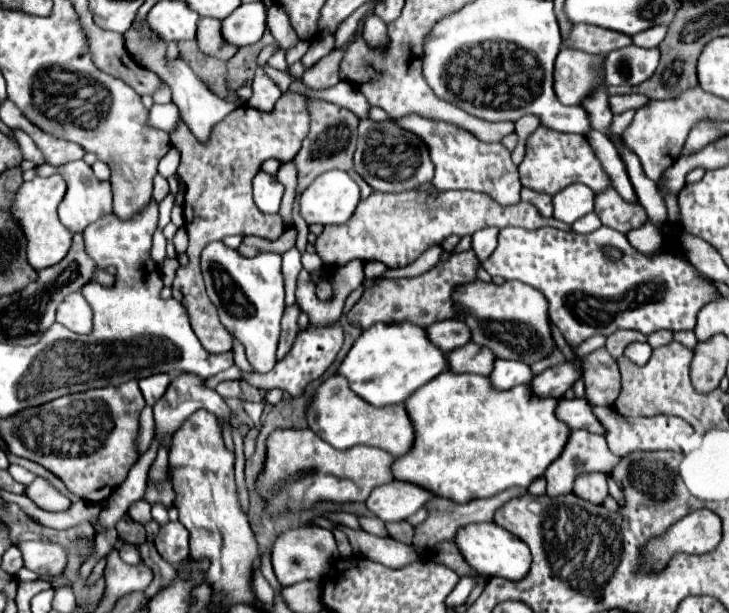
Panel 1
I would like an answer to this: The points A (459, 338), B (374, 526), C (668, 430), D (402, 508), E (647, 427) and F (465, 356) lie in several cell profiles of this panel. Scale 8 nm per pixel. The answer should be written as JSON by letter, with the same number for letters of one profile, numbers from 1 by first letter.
{"A":1,"B":2,"C":3,"D":4,"E":3,"F":5}

